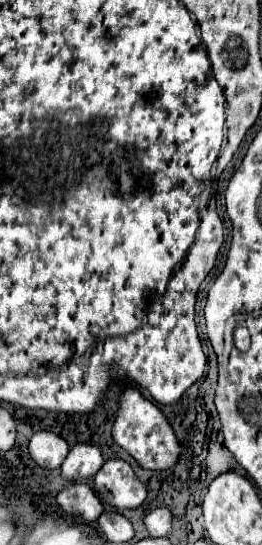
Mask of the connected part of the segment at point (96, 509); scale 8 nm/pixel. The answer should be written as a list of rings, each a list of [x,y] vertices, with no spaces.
[[[69,483],[59,495],[57,505],[63,509],[63,513],[81,517],[87,523],[95,523],[99,515],[103,513],[103,505],[95,491],[85,483]]]

